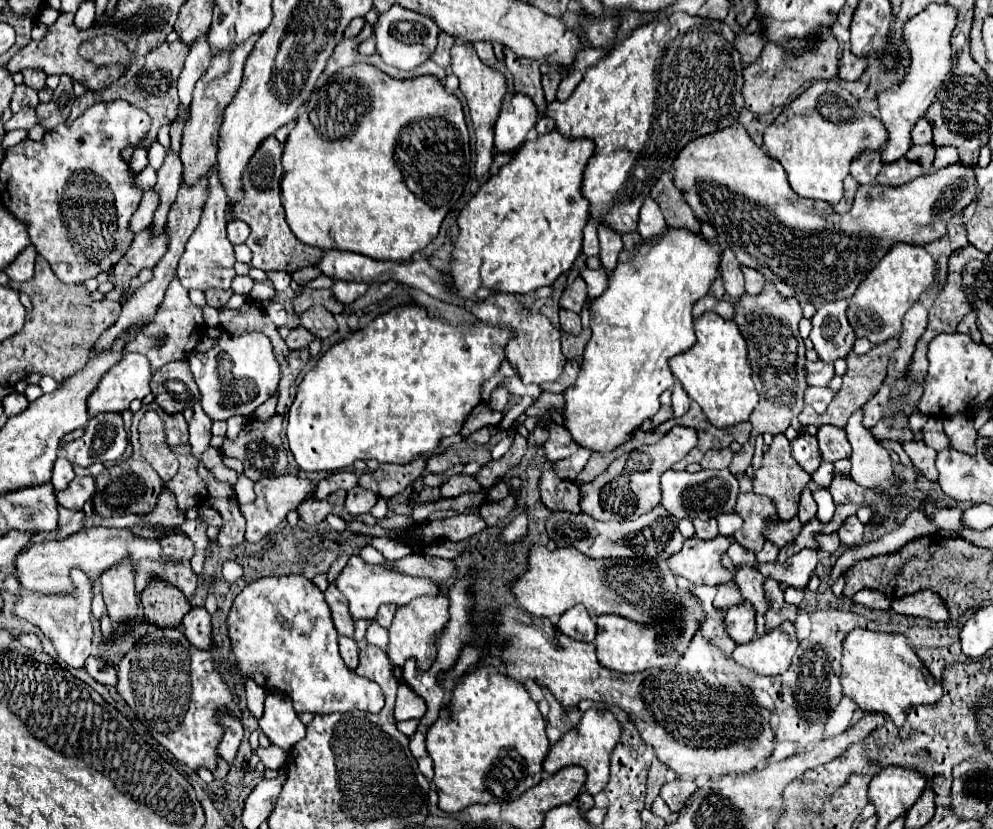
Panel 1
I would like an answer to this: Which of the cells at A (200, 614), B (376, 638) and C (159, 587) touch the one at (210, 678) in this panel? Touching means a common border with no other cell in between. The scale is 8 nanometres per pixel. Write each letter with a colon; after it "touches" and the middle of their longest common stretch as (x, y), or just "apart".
A: touches (191, 643)
B: apart
C: touches (169, 626)

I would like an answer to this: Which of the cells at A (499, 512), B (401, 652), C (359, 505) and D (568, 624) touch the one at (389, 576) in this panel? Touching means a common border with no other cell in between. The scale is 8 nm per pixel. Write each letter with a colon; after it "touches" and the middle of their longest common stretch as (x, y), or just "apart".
A: apart
B: touches (419, 597)
C: apart
D: apart

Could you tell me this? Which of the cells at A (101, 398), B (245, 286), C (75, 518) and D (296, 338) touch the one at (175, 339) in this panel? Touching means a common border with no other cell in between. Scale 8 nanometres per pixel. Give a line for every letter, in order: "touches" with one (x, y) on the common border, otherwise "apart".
A: touches (144, 355)
B: apart
C: apart
D: apart

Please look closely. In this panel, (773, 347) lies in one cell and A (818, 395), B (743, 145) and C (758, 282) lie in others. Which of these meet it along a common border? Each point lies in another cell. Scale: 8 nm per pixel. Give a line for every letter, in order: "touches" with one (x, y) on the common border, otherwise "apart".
A: touches (803, 396)
B: touches (782, 294)
C: touches (757, 293)

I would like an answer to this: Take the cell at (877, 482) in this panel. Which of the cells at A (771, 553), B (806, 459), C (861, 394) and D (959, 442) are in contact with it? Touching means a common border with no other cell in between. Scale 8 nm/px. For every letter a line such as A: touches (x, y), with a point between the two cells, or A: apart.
A: apart
B: apart
C: touches (850, 416)
D: apart

